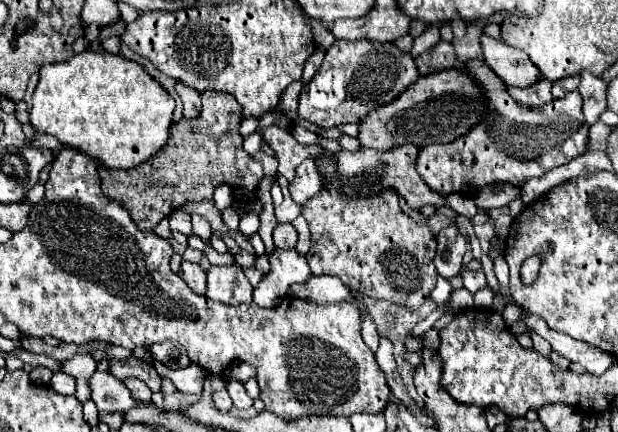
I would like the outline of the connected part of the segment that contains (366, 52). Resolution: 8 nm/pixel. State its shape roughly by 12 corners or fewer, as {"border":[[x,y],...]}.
{"border":[[337,40],[299,94],[319,128],[361,122],[419,78],[391,42]]}

